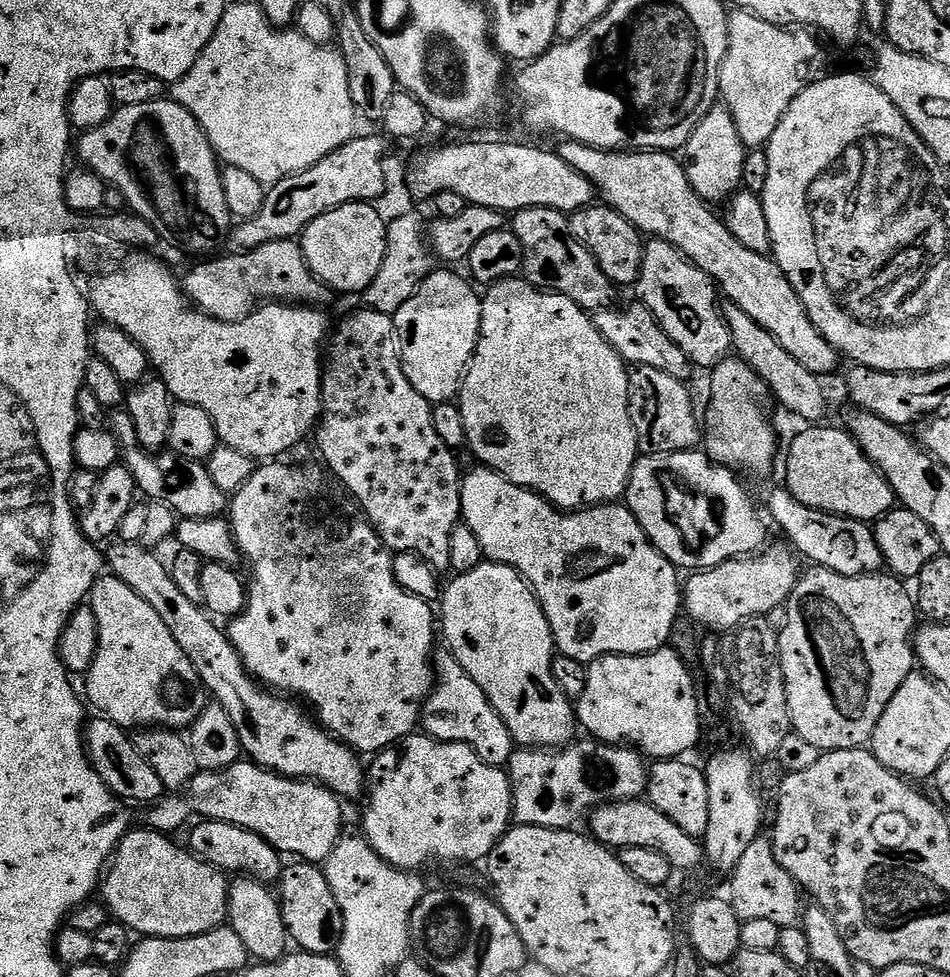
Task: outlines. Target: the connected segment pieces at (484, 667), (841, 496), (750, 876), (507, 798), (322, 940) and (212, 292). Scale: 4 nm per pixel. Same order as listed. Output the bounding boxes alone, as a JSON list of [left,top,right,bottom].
[[438,562,578,748],[784,426,894,522],[730,837,802,928],[362,734,512,870],[278,862,344,956],[182,239,326,324]]

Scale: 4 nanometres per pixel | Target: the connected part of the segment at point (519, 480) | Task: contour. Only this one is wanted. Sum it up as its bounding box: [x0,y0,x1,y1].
[458,278,638,510]

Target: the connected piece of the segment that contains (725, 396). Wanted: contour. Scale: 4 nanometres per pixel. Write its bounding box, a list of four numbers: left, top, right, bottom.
[706,358,776,476]

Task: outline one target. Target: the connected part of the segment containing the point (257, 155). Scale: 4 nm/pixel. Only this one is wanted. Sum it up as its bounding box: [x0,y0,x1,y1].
[182,3,358,186]

